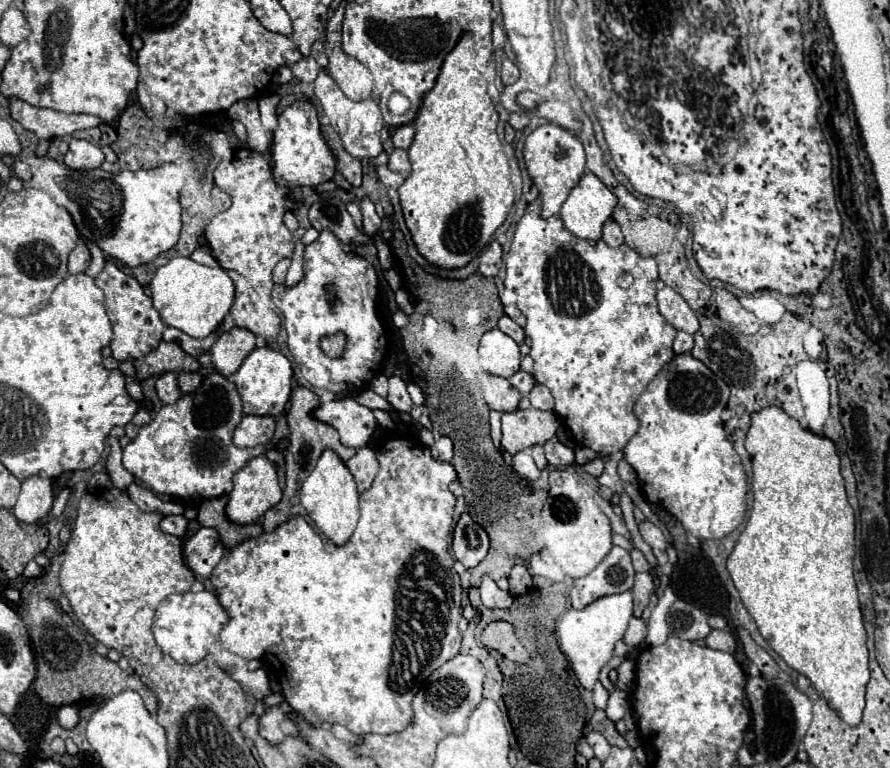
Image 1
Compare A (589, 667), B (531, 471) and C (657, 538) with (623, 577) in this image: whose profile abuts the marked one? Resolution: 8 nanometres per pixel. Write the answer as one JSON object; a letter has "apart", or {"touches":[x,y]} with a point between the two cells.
{"A":{"touches":[600,597]},"B":"apart","C":"apart"}

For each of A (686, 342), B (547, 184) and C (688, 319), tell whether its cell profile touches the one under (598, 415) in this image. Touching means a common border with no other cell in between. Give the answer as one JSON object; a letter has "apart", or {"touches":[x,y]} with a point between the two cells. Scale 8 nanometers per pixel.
{"A":{"touches":[673,343]},"B":{"touches":[541,211]},"C":{"touches":[667,321]}}

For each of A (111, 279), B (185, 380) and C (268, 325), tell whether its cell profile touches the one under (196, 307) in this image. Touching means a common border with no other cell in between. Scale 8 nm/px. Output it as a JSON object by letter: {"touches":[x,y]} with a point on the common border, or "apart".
{"A":{"touches":[156,308]},"B":"apart","C":{"touches":[233,299]}}

